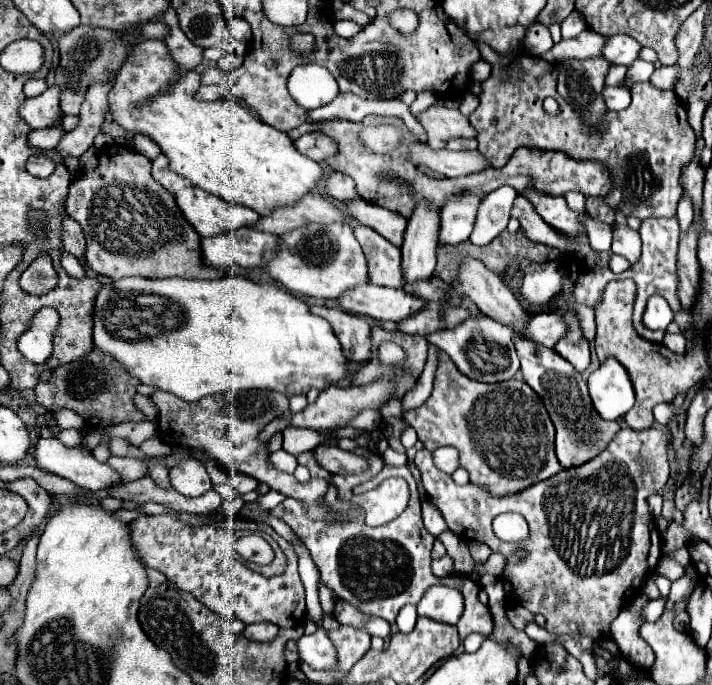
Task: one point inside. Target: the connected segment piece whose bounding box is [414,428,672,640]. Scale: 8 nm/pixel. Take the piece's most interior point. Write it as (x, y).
(595, 518)

